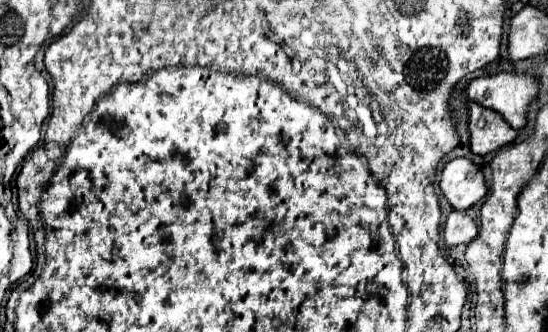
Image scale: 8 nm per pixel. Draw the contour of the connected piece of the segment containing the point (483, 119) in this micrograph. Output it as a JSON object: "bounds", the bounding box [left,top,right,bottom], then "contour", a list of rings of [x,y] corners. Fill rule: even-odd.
{"bounds":[467,104,517,156],"contour":[[[467,104],[469,110],[469,134],[471,134],[471,152],[485,156],[499,150],[517,138],[517,130],[507,128],[507,122],[489,108],[479,104]]]}

